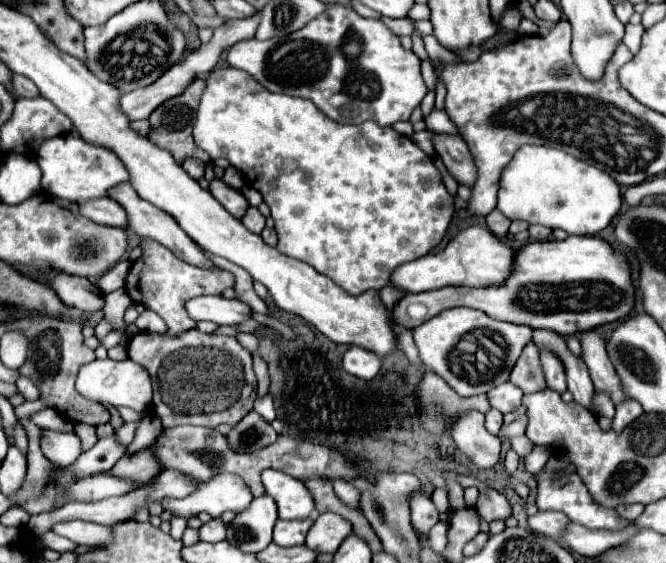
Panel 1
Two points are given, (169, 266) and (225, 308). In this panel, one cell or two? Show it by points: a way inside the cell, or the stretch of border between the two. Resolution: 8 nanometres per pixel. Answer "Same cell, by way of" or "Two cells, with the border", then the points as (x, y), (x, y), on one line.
Two cells, with the border (197, 322), (194, 321), (188, 315), (188, 312), (185, 310), (186, 301), (194, 297), (204, 295), (221, 295)

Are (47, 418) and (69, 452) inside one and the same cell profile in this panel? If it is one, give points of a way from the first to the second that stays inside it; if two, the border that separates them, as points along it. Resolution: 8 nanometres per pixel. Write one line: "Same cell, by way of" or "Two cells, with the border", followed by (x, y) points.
Two cells, with the border (41, 430), (49, 429), (52, 431), (61, 431), (62, 433), (74, 432)

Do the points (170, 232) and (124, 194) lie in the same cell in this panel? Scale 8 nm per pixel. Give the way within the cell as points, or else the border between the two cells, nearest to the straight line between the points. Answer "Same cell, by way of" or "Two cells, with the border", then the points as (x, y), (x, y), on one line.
Same cell, by way of (154, 230)

